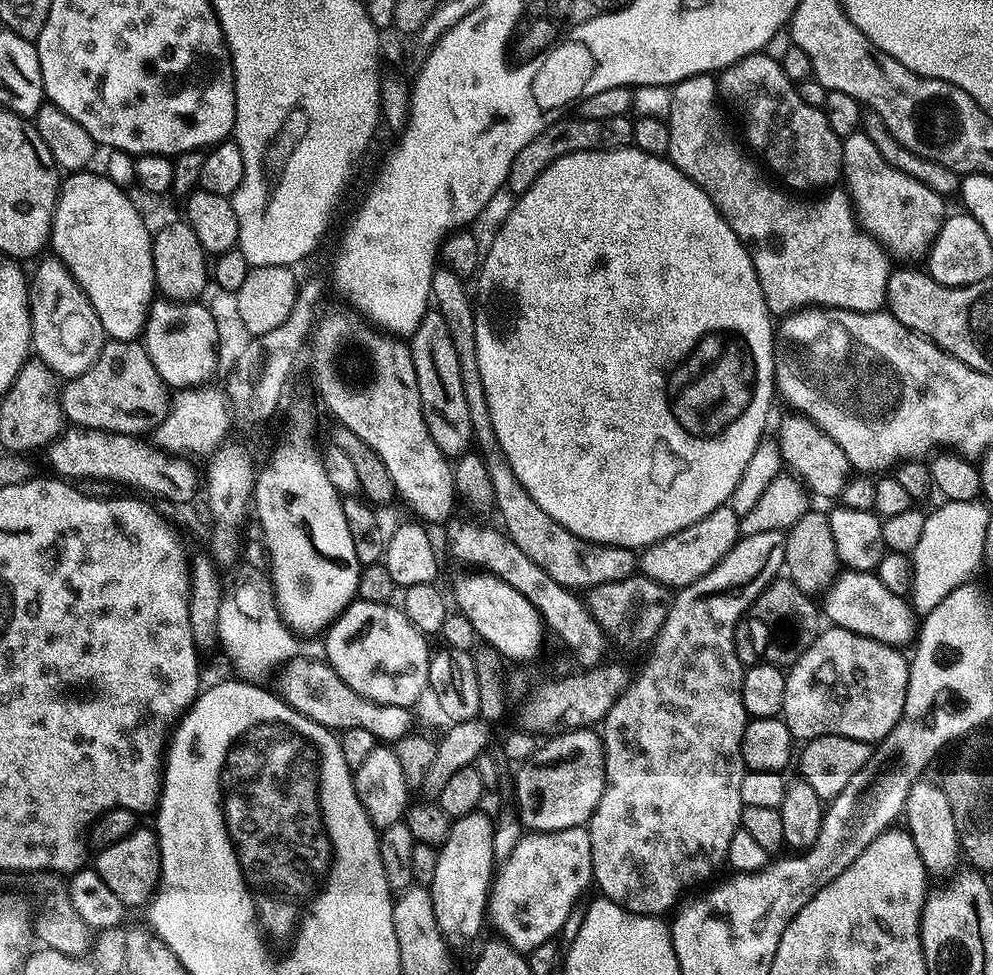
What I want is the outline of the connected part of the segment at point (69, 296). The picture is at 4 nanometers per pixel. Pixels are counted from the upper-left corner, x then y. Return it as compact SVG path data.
M55 258L41 259L33 272L30 272L28 303L32 318L31 351L57 377L71 378L78 374L86 374L94 366L98 354L102 354L106 343L104 327L90 306L90 298L74 282L70 270Z

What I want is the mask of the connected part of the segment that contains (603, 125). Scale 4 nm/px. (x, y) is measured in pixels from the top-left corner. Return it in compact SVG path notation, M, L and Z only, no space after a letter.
M611 116L605 120L575 119L557 118L550 127L542 130L542 134L538 134L538 138L534 138L534 142L529 142L518 153L518 158L514 158L514 166L510 166L510 174L506 185L513 194L530 190L530 186L534 186L534 182L538 182L541 174L551 164L558 162L558 158L562 158L566 154L602 152L605 148L627 148L632 144L633 121L628 116Z

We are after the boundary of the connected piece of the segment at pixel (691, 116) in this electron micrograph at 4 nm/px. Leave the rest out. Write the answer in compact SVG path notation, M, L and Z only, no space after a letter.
M711 75L691 76L671 85L671 89L670 110L666 117L670 130L667 159L671 160L678 170L682 170L682 174L686 174L690 182L697 184L708 195L710 202L714 202L714 206L730 226L730 230L734 230L734 234L738 234L738 238L746 246L754 262L754 270L758 274L758 282L762 286L762 294L769 312L787 314L807 306L841 308L855 312L881 311L888 298L890 256L875 238L865 234L857 224L847 191L829 191L821 195L824 196L821 200L812 200L809 204L787 196L792 195L787 191L779 192L760 173L761 165L756 165L740 149L739 142L732 137L732 132L720 113L717 81Z

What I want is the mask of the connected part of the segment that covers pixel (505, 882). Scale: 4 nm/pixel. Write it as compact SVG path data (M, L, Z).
M587 827L557 832L529 831L521 837L513 853L495 869L492 890L488 894L487 919L509 946L527 954L542 946L542 942L559 937L570 910L577 907L580 891L592 883L592 847Z

